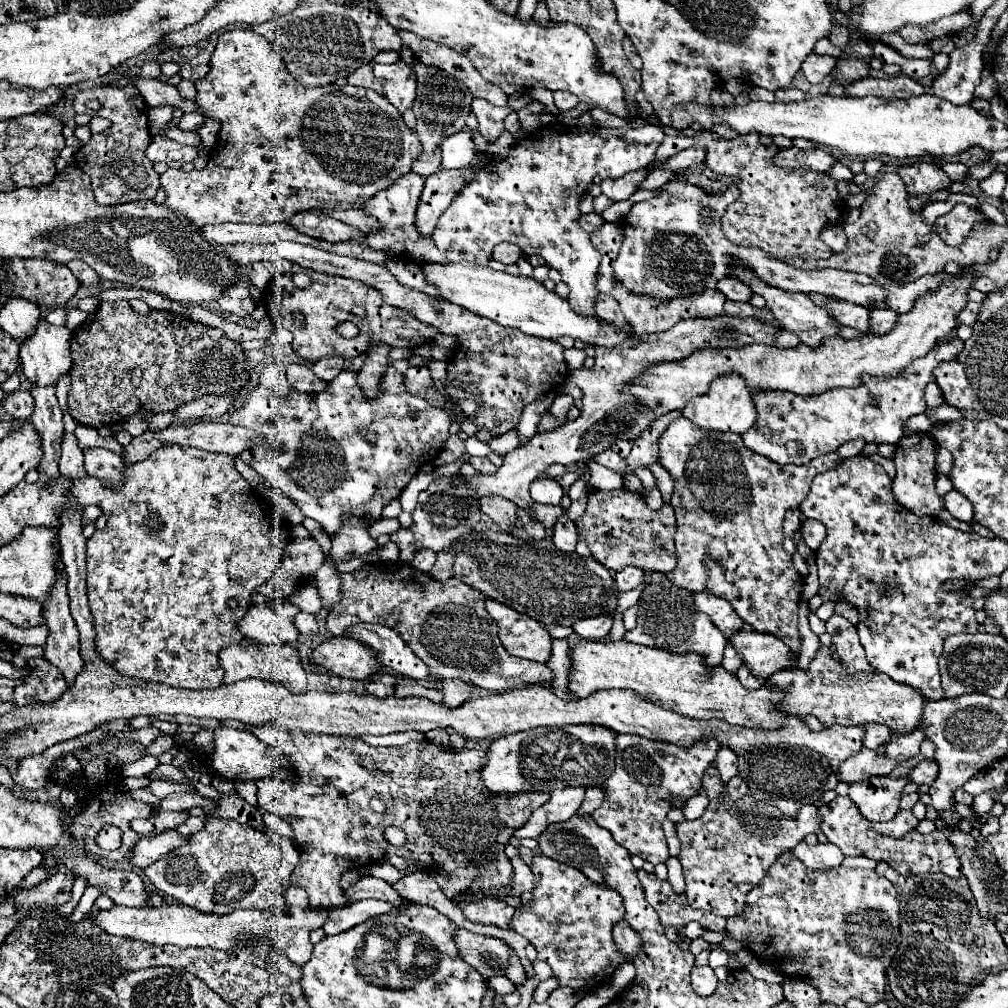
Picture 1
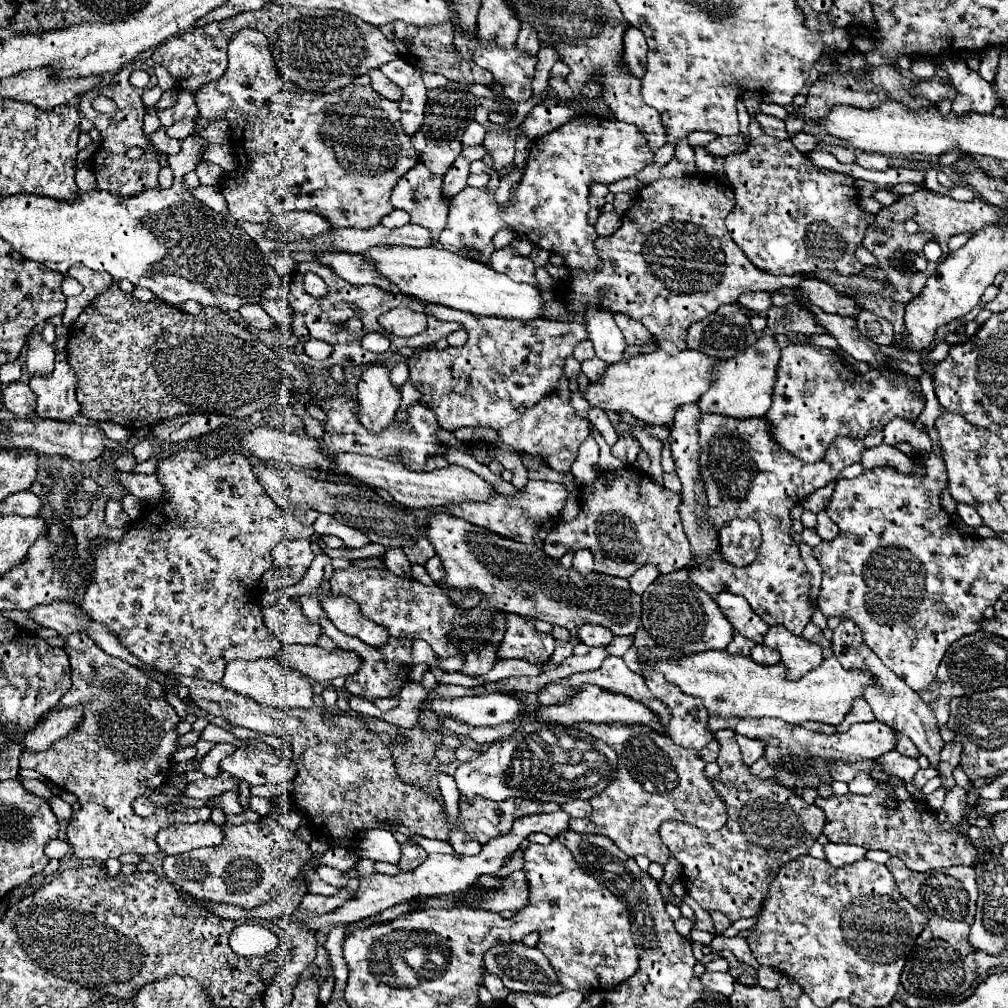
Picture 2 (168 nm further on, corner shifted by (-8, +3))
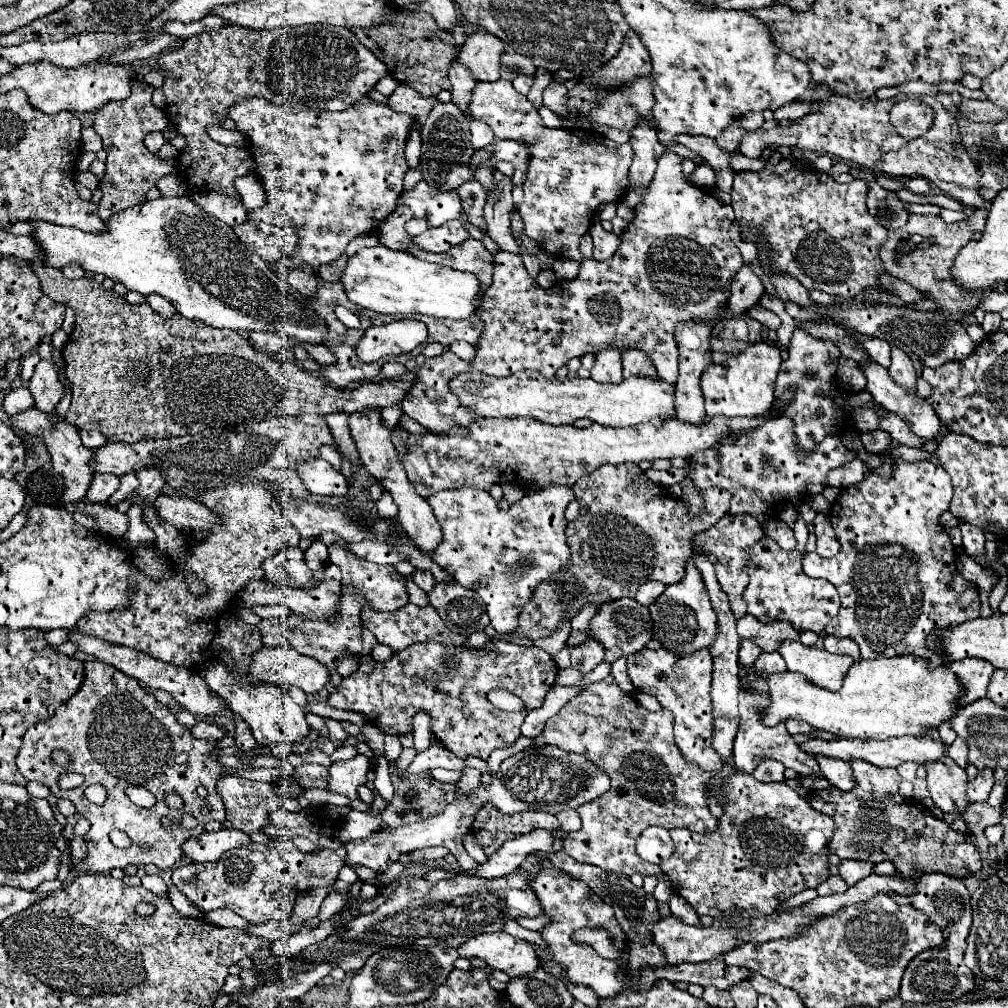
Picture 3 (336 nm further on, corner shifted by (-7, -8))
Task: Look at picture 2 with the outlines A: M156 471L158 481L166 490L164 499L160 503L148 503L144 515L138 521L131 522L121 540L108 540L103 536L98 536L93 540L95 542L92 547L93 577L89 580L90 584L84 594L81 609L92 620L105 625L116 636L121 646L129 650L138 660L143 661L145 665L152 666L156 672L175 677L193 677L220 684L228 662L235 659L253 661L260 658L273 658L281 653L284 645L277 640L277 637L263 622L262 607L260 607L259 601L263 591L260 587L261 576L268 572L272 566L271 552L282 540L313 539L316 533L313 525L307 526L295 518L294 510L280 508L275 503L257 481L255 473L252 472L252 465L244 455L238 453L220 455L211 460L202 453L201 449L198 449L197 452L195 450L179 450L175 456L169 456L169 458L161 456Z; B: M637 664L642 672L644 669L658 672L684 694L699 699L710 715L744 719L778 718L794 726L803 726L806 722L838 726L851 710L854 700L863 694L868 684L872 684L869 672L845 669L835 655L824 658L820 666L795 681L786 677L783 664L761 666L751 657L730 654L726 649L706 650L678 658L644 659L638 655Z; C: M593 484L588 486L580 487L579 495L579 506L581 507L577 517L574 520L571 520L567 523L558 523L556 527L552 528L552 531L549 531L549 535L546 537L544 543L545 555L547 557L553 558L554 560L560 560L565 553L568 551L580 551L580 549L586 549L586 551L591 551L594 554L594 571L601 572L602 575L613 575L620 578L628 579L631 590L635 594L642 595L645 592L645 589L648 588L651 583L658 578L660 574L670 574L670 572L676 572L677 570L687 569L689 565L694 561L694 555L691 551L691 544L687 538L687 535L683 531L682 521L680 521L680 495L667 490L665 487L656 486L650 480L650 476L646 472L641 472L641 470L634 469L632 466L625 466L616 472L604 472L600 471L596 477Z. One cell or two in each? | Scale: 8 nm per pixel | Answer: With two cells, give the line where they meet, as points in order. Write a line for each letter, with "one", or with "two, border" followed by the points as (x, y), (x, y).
A: one
B: one
C: two, border (660, 573), (652, 564), (645, 564), (641, 565), (628, 579)

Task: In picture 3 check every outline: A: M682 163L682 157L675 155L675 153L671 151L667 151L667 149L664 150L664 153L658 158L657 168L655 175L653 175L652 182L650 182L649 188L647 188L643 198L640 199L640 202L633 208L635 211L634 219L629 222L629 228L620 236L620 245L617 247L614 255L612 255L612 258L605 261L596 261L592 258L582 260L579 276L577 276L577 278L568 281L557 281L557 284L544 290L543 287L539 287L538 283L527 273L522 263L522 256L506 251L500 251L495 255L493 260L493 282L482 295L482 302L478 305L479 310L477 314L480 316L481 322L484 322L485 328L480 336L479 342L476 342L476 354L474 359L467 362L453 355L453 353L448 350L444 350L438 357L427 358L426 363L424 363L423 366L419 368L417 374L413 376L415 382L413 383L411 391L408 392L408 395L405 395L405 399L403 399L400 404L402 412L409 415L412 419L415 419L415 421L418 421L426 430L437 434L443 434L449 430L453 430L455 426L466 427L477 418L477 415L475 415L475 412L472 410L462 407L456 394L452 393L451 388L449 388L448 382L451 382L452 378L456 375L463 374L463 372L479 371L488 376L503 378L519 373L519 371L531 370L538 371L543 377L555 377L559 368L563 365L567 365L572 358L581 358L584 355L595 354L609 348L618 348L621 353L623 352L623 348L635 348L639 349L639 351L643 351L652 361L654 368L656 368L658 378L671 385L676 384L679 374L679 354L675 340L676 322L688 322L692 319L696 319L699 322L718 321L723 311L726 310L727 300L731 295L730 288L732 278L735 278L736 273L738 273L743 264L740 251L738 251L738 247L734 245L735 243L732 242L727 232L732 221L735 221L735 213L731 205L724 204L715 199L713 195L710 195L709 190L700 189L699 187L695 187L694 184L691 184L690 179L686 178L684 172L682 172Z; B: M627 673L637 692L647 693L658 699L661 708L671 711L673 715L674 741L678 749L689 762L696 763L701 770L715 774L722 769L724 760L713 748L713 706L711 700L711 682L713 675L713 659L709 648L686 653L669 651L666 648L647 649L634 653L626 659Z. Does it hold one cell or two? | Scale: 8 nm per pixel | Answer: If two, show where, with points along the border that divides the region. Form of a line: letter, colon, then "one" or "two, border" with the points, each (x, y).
A: one
B: one

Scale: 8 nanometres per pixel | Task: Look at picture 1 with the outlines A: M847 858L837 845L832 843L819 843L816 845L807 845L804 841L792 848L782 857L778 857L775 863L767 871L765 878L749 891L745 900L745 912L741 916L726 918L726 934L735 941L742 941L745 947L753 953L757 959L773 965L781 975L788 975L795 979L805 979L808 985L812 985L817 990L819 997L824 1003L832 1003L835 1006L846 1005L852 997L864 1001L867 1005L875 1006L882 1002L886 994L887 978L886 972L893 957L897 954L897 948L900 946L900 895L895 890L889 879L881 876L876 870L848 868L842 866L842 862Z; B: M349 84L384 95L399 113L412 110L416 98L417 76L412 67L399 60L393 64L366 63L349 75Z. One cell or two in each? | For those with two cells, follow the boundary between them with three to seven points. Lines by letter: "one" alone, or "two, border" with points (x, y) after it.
A: two, border (790, 850), (797, 859), (812, 868), (841, 866)
B: two, border (372, 64), (372, 72), (380, 83), (384, 94)

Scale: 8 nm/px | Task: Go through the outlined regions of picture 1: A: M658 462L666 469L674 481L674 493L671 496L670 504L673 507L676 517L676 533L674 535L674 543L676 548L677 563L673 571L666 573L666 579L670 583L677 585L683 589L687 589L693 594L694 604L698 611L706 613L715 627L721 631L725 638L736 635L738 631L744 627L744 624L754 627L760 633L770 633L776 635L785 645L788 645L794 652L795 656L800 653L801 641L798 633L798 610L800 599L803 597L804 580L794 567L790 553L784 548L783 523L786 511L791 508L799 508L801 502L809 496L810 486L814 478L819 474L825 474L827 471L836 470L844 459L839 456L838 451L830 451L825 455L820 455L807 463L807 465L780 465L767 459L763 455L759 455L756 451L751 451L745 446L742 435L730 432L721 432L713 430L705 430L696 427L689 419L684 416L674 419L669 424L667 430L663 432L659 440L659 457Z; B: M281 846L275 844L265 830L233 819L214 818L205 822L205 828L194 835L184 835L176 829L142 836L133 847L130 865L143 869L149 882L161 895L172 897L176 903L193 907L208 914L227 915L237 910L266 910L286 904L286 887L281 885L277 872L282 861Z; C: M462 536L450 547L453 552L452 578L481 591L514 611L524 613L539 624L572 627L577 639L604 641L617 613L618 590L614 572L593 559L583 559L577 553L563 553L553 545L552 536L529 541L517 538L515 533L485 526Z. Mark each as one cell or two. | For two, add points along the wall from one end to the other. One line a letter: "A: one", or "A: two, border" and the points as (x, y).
A: two, border (691, 593), (705, 591), (724, 598), (744, 623)
B: two, border (190, 836), (185, 844), (169, 851), (143, 869)
C: two, border (612, 618), (605, 614), (588, 616), (577, 620), (572, 626)

